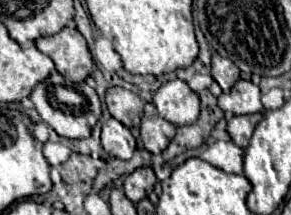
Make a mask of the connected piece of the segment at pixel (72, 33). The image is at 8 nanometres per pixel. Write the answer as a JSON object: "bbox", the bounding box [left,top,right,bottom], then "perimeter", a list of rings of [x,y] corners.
{"bbox":[37,28,93,82],"perimeter":[[[63,28],[59,34],[55,36],[49,36],[49,38],[39,38],[37,40],[37,48],[47,54],[53,62],[55,62],[55,68],[57,72],[63,76],[63,78],[69,78],[71,82],[83,82],[91,72],[93,72],[93,58],[89,54],[89,48],[87,48],[87,42],[85,38],[75,30],[75,28]]]}

